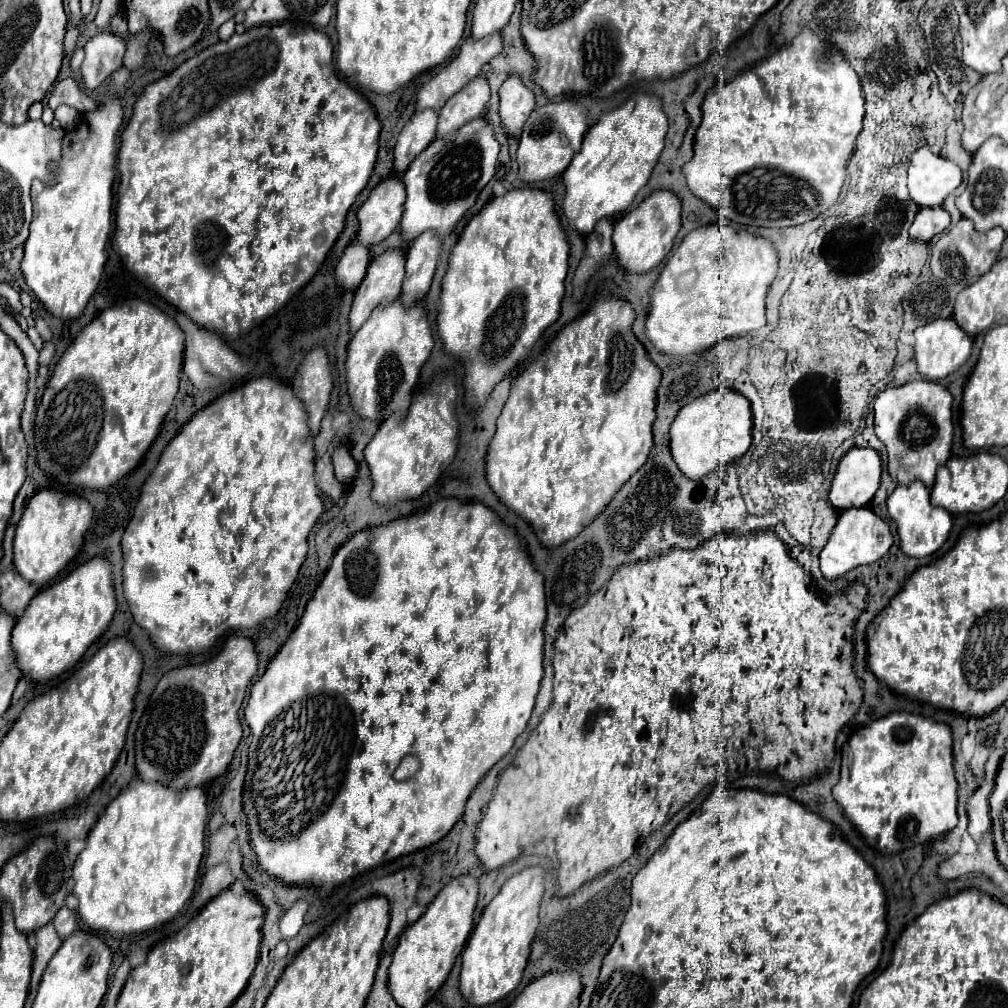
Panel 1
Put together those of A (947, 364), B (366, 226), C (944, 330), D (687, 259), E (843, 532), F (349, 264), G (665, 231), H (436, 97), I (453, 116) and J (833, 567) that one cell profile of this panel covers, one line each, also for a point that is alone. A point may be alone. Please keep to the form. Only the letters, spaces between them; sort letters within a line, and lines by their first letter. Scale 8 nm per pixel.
A C
B
D
E J
F
G
H
I

